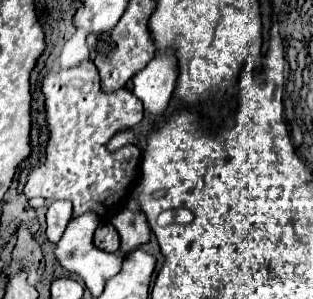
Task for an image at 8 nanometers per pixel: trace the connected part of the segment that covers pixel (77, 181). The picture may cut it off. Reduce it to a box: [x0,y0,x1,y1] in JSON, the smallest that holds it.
[23,60,143,222]

